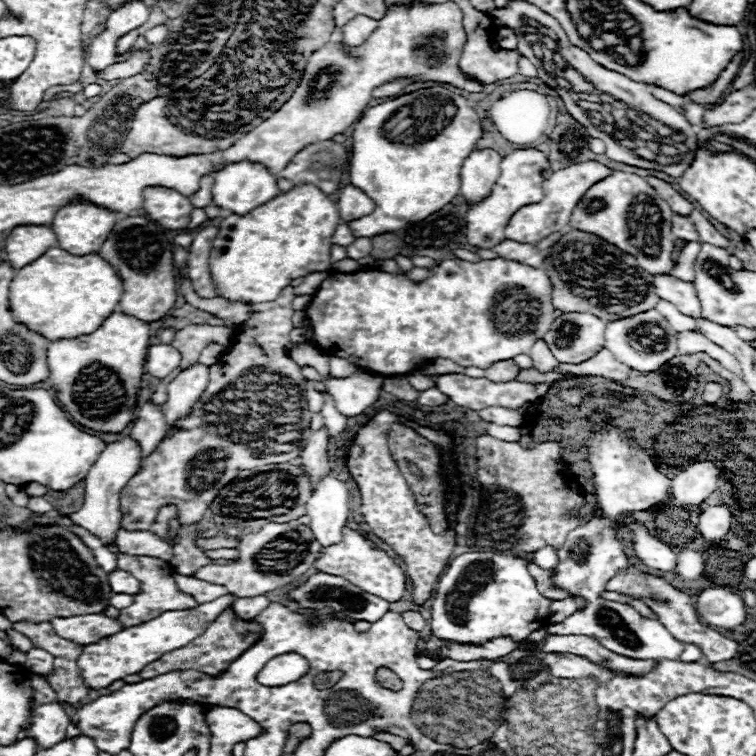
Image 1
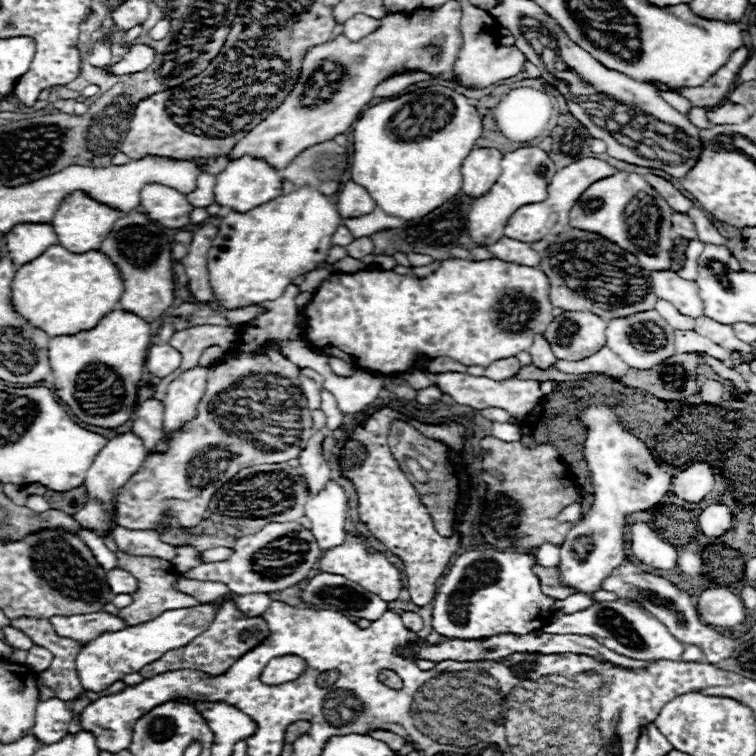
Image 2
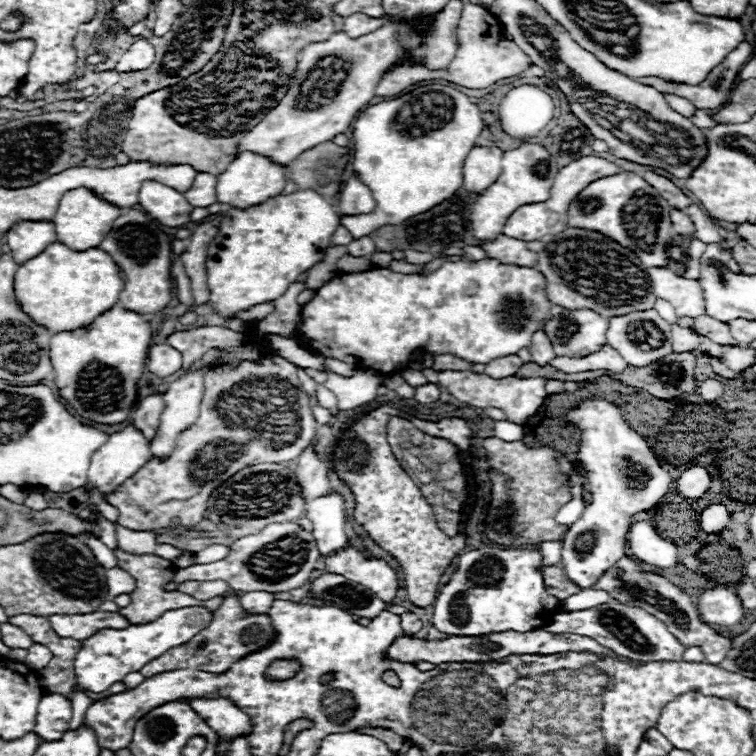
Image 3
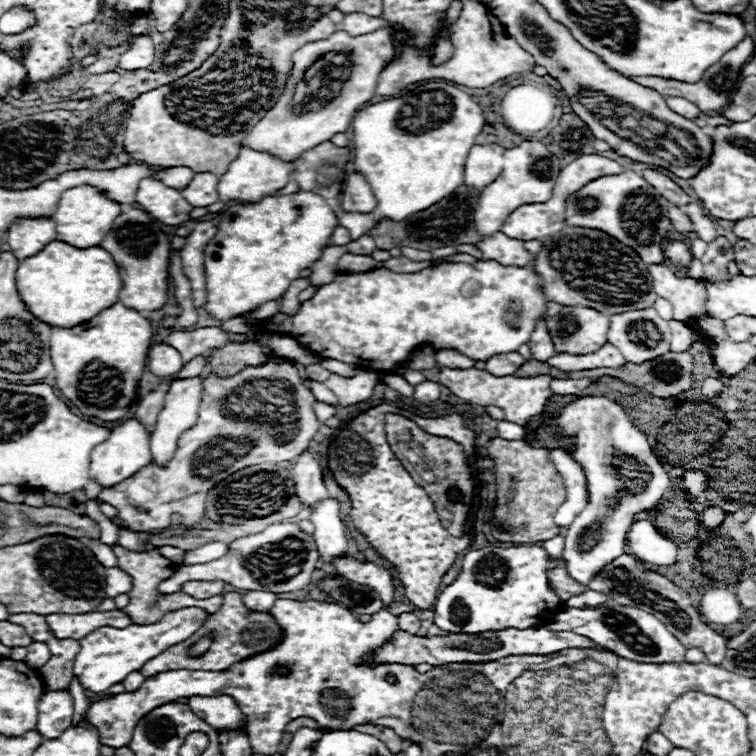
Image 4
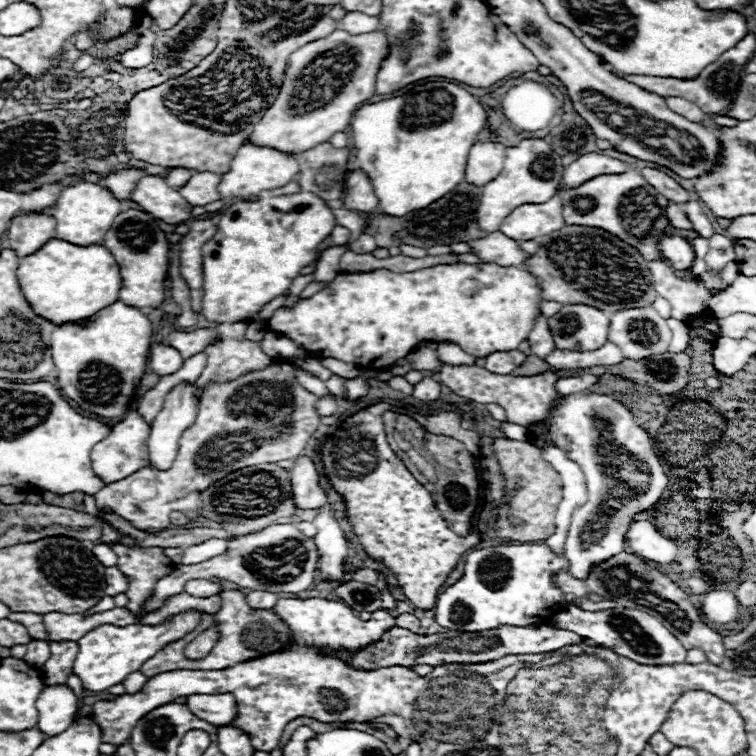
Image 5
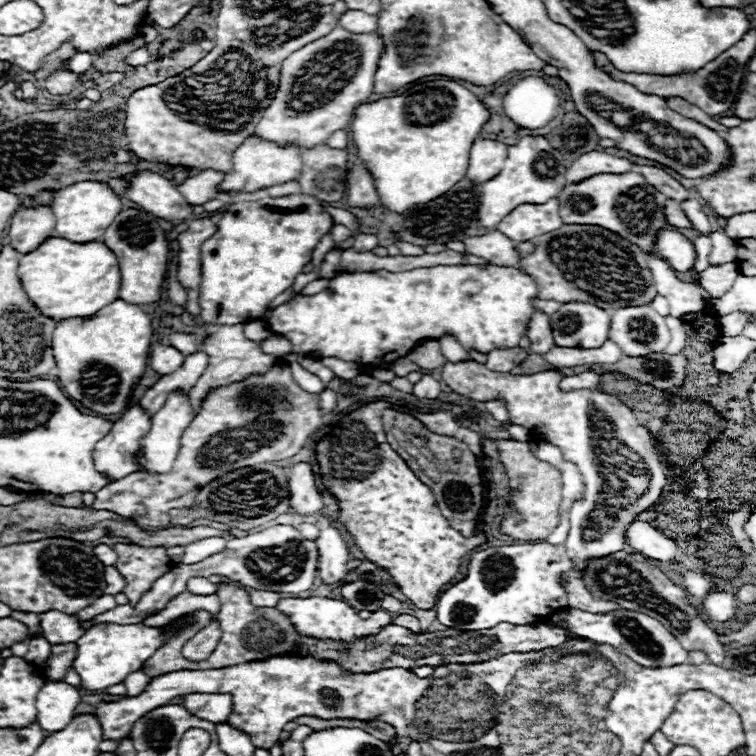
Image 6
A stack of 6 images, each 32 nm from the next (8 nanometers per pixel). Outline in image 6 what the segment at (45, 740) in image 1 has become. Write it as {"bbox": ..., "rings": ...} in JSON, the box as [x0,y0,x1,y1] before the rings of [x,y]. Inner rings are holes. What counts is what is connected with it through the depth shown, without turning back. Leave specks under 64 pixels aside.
{"bbox":[38,682,80,734],"rings":[[[66,682],[44,684],[38,694],[38,724],[48,734],[58,732],[70,724],[80,702],[80,692]]]}

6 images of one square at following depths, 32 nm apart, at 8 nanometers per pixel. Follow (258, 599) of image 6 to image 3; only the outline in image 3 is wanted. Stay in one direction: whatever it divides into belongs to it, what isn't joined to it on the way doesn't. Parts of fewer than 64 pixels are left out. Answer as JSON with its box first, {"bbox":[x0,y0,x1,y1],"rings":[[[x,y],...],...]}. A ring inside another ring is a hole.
{"bbox":[240,592,274,614],"rings":[[[248,592],[240,596],[240,604],[248,614],[264,614],[274,602],[270,592]]]}

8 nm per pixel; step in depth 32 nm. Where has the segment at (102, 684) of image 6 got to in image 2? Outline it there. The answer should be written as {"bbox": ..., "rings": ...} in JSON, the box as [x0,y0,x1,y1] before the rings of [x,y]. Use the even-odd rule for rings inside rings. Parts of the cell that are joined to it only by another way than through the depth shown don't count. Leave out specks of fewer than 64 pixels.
{"bbox":[76,596,232,692],"rings":[[[224,596],[216,602],[200,604],[200,606],[186,608],[186,610],[168,610],[150,622],[144,622],[138,626],[128,626],[128,628],[124,628],[120,632],[112,632],[112,634],[102,634],[100,638],[84,644],[82,652],[76,658],[76,668],[78,668],[82,686],[86,690],[94,690],[94,692],[106,690],[110,684],[122,680],[126,674],[140,672],[140,668],[158,660],[164,652],[186,646],[194,636],[202,634],[210,626],[210,620],[214,620],[216,612],[222,608],[222,604],[228,598],[232,598],[232,596]]]}

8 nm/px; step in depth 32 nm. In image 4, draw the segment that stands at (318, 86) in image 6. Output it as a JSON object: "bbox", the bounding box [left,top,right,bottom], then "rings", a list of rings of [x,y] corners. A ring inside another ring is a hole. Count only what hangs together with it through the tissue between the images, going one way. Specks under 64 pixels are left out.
{"bbox":[242,26,396,162],"rings":[[[390,26],[358,38],[336,30],[326,40],[306,44],[294,54],[294,68],[278,104],[254,126],[246,140],[242,140],[242,146],[270,152],[292,162],[302,152],[330,140],[334,134],[346,132],[354,114],[374,96],[378,76],[394,54],[396,44]]]}

